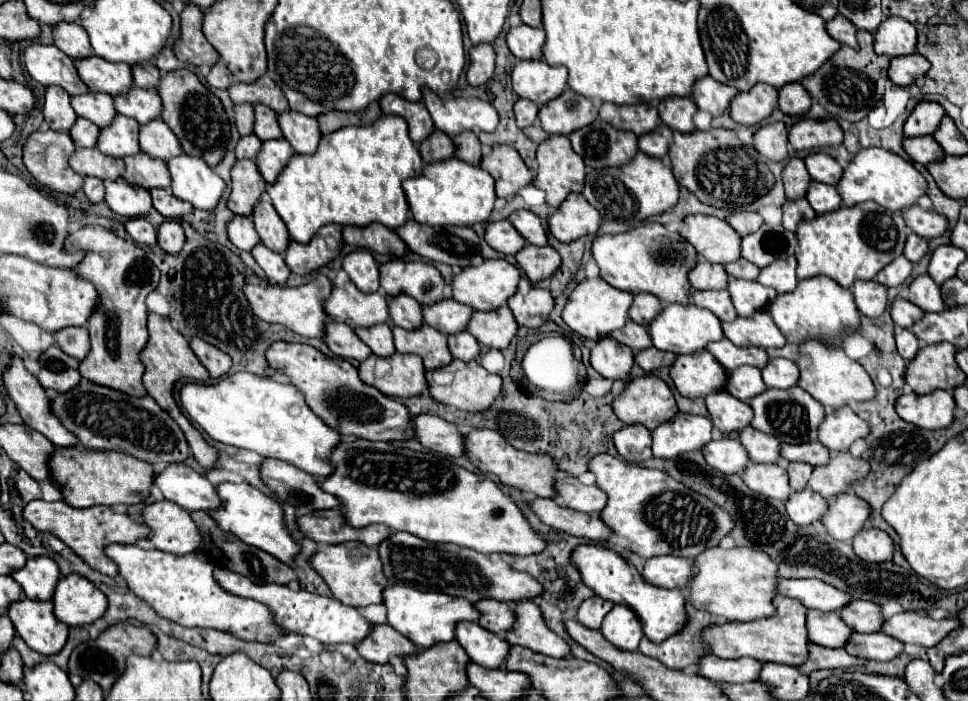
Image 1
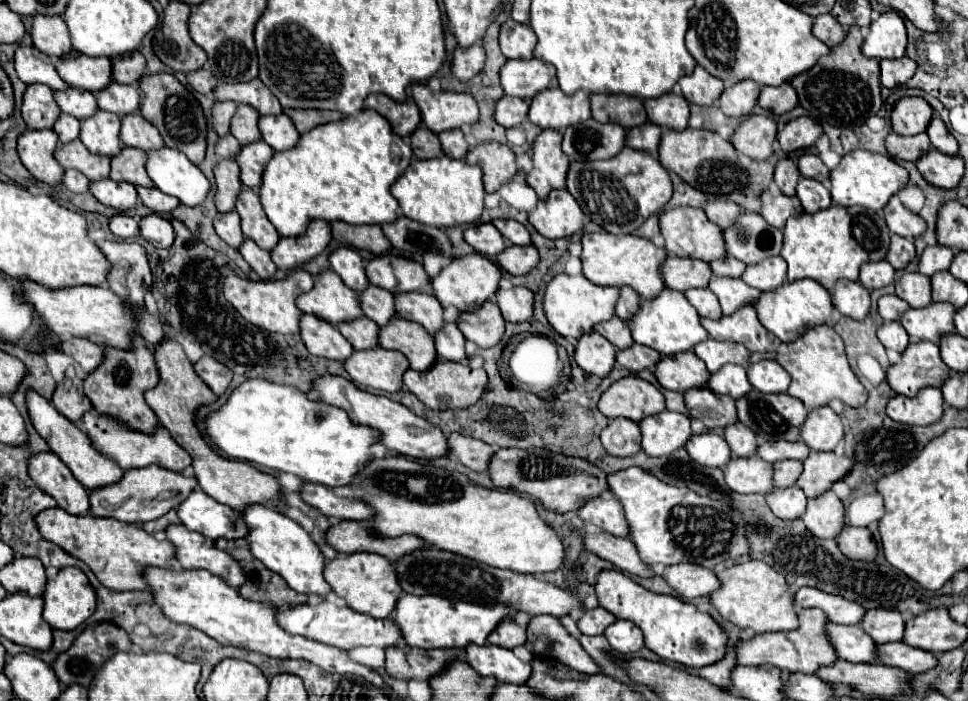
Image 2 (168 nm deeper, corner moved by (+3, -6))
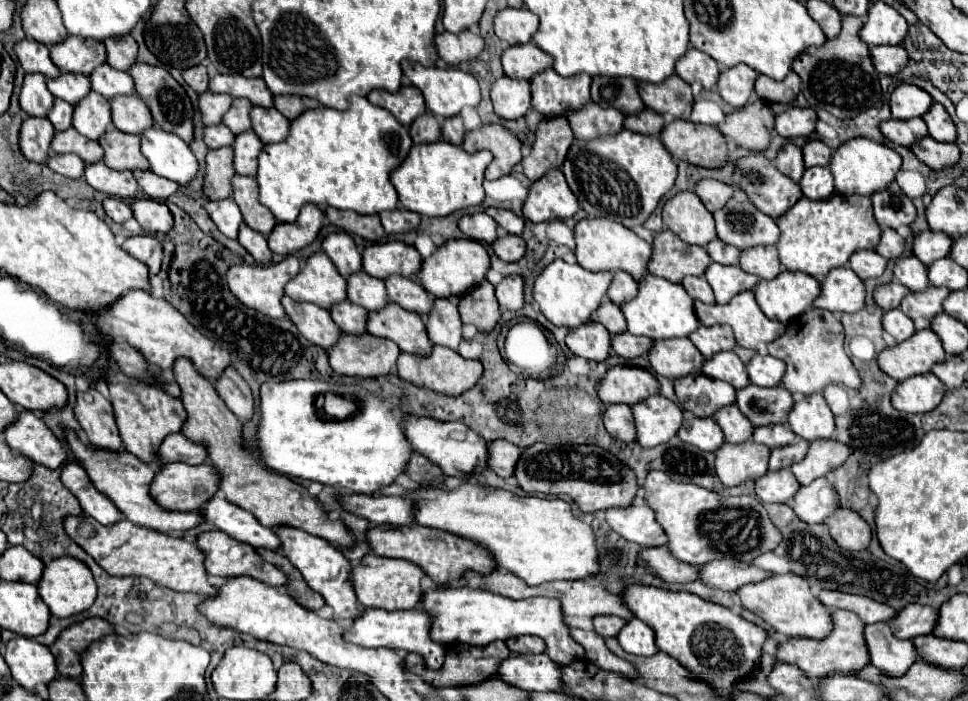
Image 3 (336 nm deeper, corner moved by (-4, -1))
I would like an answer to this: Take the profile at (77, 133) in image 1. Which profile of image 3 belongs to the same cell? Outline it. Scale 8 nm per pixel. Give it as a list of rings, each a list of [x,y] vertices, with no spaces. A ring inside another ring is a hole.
[[[55,100],[55,106],[51,108],[47,118],[53,122],[57,132],[63,132],[73,124],[73,106],[65,100]]]

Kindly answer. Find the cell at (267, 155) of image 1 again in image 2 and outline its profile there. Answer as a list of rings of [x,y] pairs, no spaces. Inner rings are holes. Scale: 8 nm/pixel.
[[[264,141],[242,145],[236,157],[236,163],[240,167],[240,181],[248,187],[258,187],[262,181],[262,169],[272,155],[274,149],[270,149],[270,145],[266,145]]]

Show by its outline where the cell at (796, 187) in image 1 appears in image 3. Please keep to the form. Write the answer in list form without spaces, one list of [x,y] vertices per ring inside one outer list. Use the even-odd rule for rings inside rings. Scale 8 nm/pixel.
[[[787,144],[787,146],[777,154],[777,168],[779,168],[781,174],[789,176],[793,182],[799,182],[801,176],[803,176],[803,172],[805,172],[801,148],[797,148],[795,144]]]

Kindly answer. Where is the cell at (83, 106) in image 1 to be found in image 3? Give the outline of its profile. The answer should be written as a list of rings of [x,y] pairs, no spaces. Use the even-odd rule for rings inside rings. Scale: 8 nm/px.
[[[63,72],[59,78],[47,80],[47,88],[55,98],[61,98],[69,104],[77,104],[91,92],[91,82],[85,76]]]

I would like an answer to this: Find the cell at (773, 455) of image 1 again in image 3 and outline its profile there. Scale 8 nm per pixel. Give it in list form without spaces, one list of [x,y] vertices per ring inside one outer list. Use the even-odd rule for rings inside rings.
[[[735,404],[729,408],[721,408],[721,412],[715,414],[715,420],[729,444],[743,444],[753,438],[753,424],[749,424],[749,420],[741,416],[741,410]]]

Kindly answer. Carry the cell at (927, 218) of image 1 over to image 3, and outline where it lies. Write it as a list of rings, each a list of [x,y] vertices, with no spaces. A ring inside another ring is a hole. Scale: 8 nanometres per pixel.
[[[893,182],[885,192],[877,192],[871,196],[875,220],[881,226],[899,228],[899,226],[911,226],[917,218],[917,210],[913,202],[901,192],[901,188]]]

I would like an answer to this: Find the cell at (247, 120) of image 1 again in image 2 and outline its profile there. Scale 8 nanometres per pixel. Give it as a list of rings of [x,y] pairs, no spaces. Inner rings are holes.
[[[216,101],[212,105],[212,127],[214,131],[222,137],[230,133],[230,119],[236,113],[236,103],[234,101]]]

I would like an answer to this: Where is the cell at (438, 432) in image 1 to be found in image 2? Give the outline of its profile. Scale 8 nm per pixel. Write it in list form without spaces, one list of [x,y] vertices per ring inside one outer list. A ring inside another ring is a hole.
[[[452,433],[448,437],[448,445],[450,445],[450,455],[456,457],[462,465],[474,471],[488,471],[490,457],[494,455],[494,449],[488,443],[480,439],[464,437],[460,433]]]

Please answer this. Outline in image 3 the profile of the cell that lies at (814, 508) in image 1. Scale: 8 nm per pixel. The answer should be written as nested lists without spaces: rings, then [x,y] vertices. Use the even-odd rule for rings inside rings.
[[[791,470],[781,472],[767,472],[761,480],[755,482],[757,498],[761,502],[775,502],[775,504],[789,504],[793,496],[799,492],[801,484],[793,476]]]

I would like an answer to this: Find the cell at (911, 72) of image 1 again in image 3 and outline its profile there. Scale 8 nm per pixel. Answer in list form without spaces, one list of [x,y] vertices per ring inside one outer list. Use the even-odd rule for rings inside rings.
[[[903,46],[871,48],[871,56],[873,56],[873,64],[875,64],[877,72],[881,72],[885,76],[895,76],[909,62],[907,50]]]

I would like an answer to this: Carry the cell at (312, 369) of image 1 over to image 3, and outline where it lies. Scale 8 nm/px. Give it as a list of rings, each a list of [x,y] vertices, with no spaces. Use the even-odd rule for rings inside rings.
[[[409,416],[403,420],[403,430],[413,450],[435,462],[449,476],[455,476],[457,472],[459,474],[481,472],[481,468],[487,466],[487,442],[463,422],[441,422],[435,418]]]

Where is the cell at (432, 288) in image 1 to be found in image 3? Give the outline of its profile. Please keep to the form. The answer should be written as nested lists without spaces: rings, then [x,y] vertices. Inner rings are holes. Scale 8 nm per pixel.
[[[377,242],[367,246],[363,252],[363,270],[369,276],[381,280],[393,274],[417,278],[421,266],[423,266],[421,254],[405,242]]]

